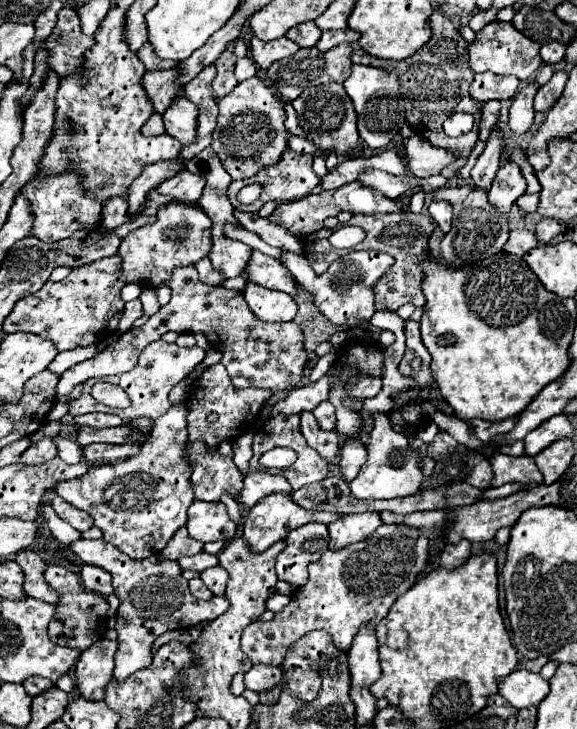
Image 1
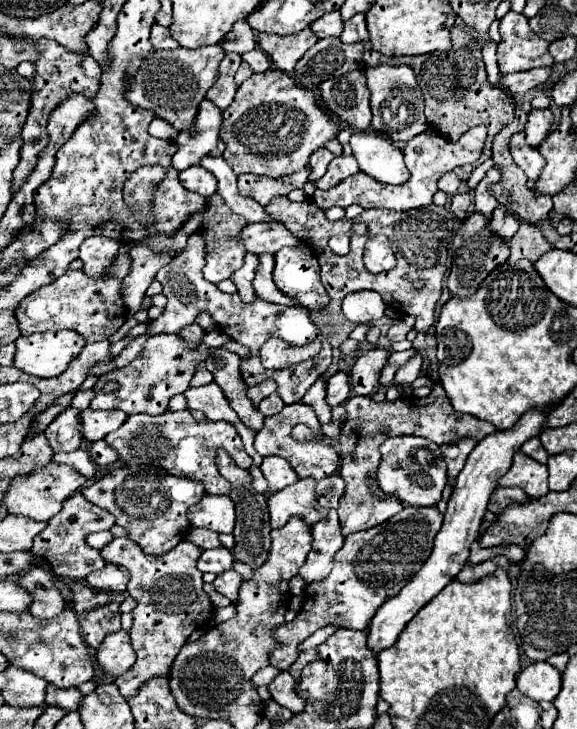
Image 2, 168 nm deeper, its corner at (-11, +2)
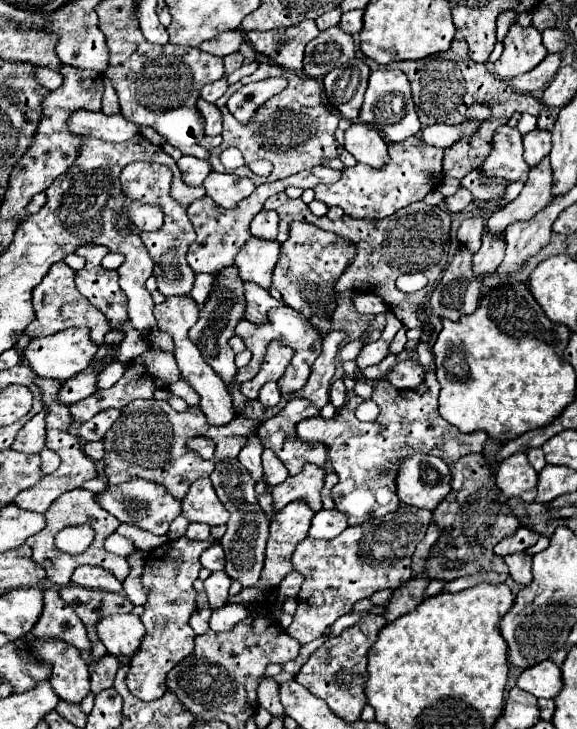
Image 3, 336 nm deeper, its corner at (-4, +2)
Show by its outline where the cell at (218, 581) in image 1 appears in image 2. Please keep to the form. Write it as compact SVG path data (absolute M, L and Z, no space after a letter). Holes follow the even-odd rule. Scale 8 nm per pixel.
M234 569L224 571L224 573L218 573L216 579L214 579L216 591L220 591L222 595L226 595L230 601L236 601L238 599L238 587L240 587L240 583L242 583L242 577Z

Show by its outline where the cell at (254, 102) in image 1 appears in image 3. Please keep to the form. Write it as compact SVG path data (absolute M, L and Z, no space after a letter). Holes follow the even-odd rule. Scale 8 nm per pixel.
M261 63L261 67L249 75L243 77L241 81L237 81L235 85L229 85L227 93L221 97L221 101L217 101L217 107L223 113L223 143L217 149L209 151L209 163L215 171L219 173L235 173L239 177L249 177L255 185L261 183L271 183L277 179L285 179L289 175L295 175L303 169L311 169L315 165L321 165L327 159L335 159L341 155L343 147L335 141L335 129L339 123L339 115L333 115L321 101L321 85L305 75L299 75L291 69L283 69L279 65L271 65L271 63ZM267 77L285 77L289 81L289 87L285 91L281 91L279 95L275 95L271 101L267 101L255 115L255 121L249 125L241 125L239 121L235 121L235 117L229 113L229 109L225 107L225 101L245 83L251 81L261 81ZM227 147L237 147L243 153L245 165L239 169L225 169L219 161L221 151L225 151ZM257 159L269 159L273 163L273 171L269 177L259 177L249 169L249 163L257 161Z

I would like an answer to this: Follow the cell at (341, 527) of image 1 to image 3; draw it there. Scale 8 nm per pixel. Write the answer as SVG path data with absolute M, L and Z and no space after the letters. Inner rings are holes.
M429 369L425 375L425 393L417 393L415 389L395 389L387 379L373 383L371 399L379 405L379 421L361 423L355 417L357 405L363 403L363 397L351 397L345 407L333 419L313 417L305 419L297 425L297 437L305 441L321 441L327 445L329 459L333 471L339 475L339 483L333 487L333 501L339 511L343 511L349 519L349 525L361 525L373 517L383 517L391 511L397 511L399 499L395 491L397 465L403 457L411 453L429 453L441 457L447 465L455 463L463 455L481 453L487 435L483 431L475 431L469 435L461 435L457 427L441 419L437 411L439 397L439 381L435 371Z

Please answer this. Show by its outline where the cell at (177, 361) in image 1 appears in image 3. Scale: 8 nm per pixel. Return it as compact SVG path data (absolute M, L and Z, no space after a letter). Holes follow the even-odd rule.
M151 347L147 355L143 355L143 357L139 357L139 359L135 359L135 361L129 363L127 373L113 387L99 389L97 393L89 395L87 399L81 399L77 403L71 403L69 405L71 419L81 425L81 423L89 421L91 417L95 417L99 411L105 411L105 409L111 409L111 407L113 409L123 409L127 403L131 403L135 399L151 399L155 389L167 387L167 385L171 385L177 379L179 379L179 369L177 369L177 363L175 363L173 353L165 353L165 351L159 351L159 349Z

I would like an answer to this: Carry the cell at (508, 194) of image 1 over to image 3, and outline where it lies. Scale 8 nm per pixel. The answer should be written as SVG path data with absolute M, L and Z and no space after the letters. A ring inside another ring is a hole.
M483 235L483 245L477 251L477 255L473 255L473 273L483 279L489 277L499 267L503 257L505 257L505 245L501 243L501 239Z

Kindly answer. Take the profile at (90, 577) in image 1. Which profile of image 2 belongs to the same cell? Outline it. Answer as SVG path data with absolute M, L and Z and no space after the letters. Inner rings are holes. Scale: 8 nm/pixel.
M106 563L100 571L94 571L86 577L86 583L98 591L126 591L128 583L128 571L120 565Z

